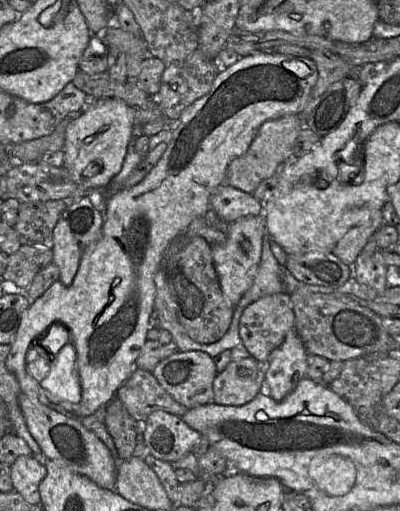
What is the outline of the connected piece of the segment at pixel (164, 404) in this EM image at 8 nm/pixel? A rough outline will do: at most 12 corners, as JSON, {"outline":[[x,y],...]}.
{"outline":[[136,367],[118,389],[131,416],[187,411],[152,372]]}

